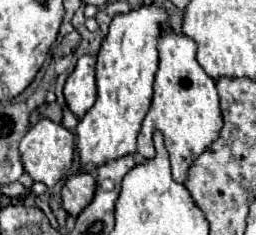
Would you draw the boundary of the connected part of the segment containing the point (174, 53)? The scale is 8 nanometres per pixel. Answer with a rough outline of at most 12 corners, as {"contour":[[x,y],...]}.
{"contour":[[159,38],[159,70],[137,152],[165,138],[173,178],[211,148],[223,128],[215,80],[197,44]]}

